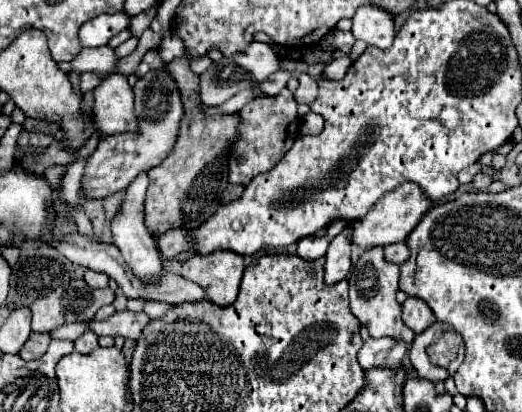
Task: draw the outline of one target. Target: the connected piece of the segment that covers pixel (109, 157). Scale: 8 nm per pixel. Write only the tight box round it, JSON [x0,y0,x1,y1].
[82,66,184,200]

